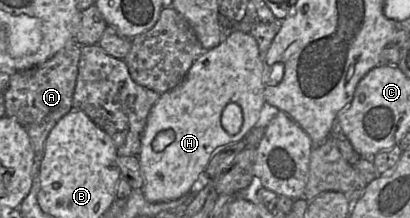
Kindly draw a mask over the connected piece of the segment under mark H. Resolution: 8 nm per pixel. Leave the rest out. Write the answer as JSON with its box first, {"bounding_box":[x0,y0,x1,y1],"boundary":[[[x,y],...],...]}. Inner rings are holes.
{"bounding_box":[138,30,265,202],"boundary":[[[234,30],[218,46],[204,52],[175,88],[160,95],[147,117],[138,153],[144,178],[141,190],[148,202],[169,202],[188,194],[199,175],[205,172],[214,152],[242,140],[256,126],[265,102],[262,70],[263,62],[256,40],[248,33]],[[230,103],[237,104],[243,115],[242,126],[235,135],[229,135],[221,125],[222,111]]]}

